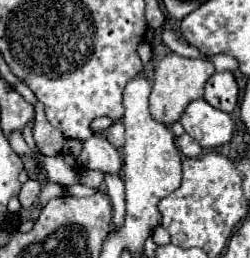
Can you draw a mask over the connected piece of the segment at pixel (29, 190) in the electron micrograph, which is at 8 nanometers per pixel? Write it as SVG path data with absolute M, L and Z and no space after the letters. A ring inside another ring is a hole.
M31 177L31 179L21 187L21 191L19 191L21 209L31 209L31 207L37 203L39 191L41 191L41 179L39 179L39 177Z

